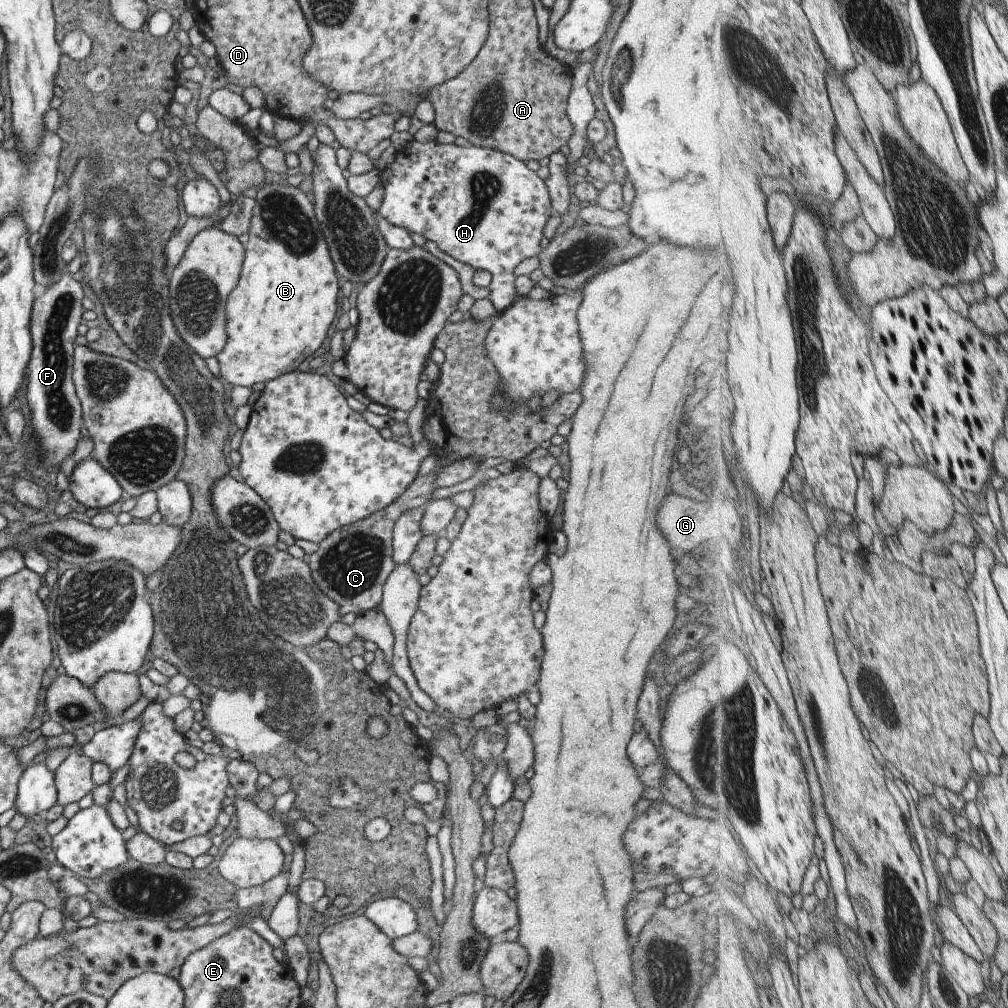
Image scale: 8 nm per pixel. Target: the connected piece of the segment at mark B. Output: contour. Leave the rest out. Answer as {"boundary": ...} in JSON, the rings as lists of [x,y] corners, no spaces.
{"boundary":[[[265,184],[256,189],[247,243],[239,278],[225,300],[225,344],[217,359],[220,378],[232,386],[251,388],[253,384],[277,378],[297,366],[321,346],[335,312],[340,279],[333,268],[327,245],[313,214],[312,202],[296,187]]]}

